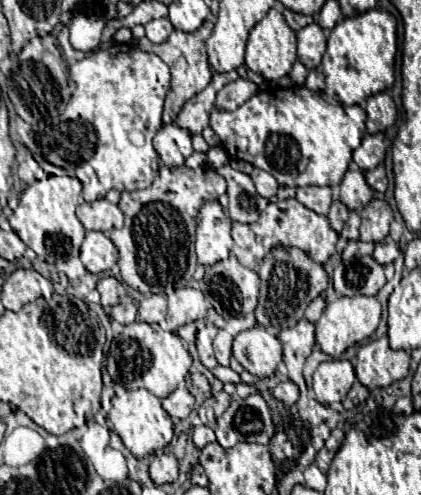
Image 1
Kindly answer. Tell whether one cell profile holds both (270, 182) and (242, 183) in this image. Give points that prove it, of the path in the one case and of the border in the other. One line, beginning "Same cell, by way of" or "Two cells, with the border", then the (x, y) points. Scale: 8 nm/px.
Two cells, with the border (250, 175), (258, 194), (269, 201)

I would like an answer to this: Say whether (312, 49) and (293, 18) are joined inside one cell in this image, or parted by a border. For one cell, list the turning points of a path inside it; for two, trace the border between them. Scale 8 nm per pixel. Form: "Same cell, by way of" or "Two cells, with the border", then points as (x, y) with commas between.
Two cells, with the border (296, 32), (299, 32), (302, 28), (304, 28), (304, 26), (308, 26), (308, 24), (311, 24), (315, 19)

